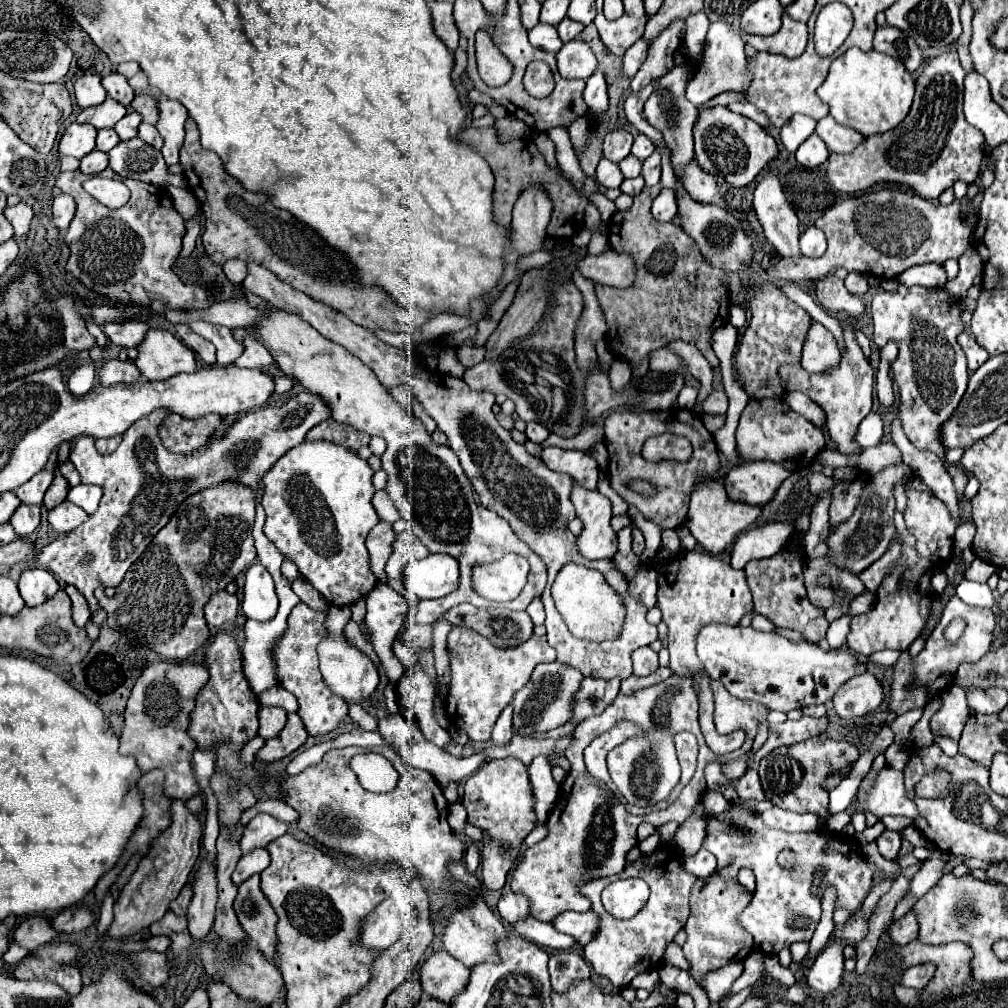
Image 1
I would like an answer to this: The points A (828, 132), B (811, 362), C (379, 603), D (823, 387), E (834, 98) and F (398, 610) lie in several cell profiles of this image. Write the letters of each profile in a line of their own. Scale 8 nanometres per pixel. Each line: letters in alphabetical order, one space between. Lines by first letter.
A
B
C F
D
E

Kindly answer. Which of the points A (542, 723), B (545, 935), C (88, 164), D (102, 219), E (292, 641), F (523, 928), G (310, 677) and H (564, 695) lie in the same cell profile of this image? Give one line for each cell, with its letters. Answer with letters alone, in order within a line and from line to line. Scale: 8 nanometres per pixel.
A H
B F
C
D
E G

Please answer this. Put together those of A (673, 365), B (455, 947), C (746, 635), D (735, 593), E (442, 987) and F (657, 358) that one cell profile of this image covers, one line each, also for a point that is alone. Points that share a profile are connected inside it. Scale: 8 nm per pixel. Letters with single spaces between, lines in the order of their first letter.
A F
B
C
D
E

